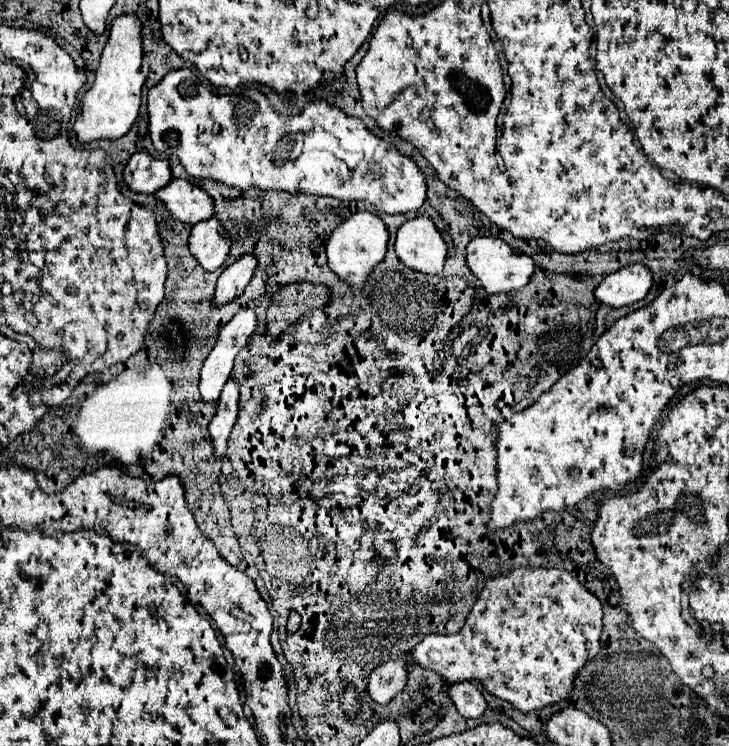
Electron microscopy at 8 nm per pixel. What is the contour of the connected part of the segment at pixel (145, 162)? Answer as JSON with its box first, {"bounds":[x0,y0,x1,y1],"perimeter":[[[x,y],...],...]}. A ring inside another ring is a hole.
{"bounds":[125,152,171,194],"perimeter":[[[137,152],[125,166],[125,182],[133,192],[153,194],[171,180],[169,160],[155,158],[149,152]]]}

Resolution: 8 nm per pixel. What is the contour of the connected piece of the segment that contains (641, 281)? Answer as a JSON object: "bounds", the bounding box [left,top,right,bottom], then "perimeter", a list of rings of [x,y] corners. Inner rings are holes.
{"bounds":[597,264,651,306],"perimeter":[[[631,264],[603,278],[597,286],[597,300],[609,306],[629,306],[643,300],[651,284],[651,270],[643,264]]]}

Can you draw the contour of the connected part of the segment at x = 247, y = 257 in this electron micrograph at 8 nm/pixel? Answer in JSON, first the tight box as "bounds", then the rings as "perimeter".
{"bounds":[213,254,257,306],"perimeter":[[[243,254],[239,260],[235,260],[231,266],[227,266],[217,280],[213,304],[217,304],[217,306],[227,304],[237,294],[241,294],[245,290],[245,286],[251,282],[255,268],[257,268],[257,258],[253,254]]]}

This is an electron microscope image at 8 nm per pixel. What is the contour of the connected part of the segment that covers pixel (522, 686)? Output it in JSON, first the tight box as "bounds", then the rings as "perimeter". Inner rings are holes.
{"bounds":[413,568,601,714],"perimeter":[[[515,568],[507,576],[495,576],[485,582],[465,626],[457,634],[425,636],[413,650],[413,658],[417,664],[427,664],[429,670],[435,670],[449,684],[479,680],[489,694],[527,714],[569,698],[579,670],[601,648],[601,618],[601,602],[567,570]]]}

